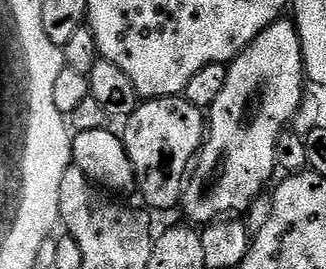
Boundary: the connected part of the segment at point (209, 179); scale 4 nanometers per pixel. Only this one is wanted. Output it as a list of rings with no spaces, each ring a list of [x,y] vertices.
[[[289,18],[276,20],[274,24],[267,26],[267,30],[263,30],[263,34],[259,34],[259,38],[255,38],[255,42],[248,44],[247,47],[231,61],[228,65],[228,70],[227,86],[223,86],[219,98],[215,98],[213,107],[208,109],[207,112],[205,143],[201,145],[201,151],[197,153],[197,159],[192,165],[191,171],[188,173],[187,179],[183,185],[179,208],[180,211],[185,211],[185,216],[189,219],[186,221],[193,226],[208,226],[222,218],[228,217],[230,214],[244,214],[249,211],[251,202],[266,191],[265,183],[272,178],[273,172],[275,173],[275,169],[277,168],[277,139],[292,125],[293,116],[299,110],[301,101],[306,99],[307,96],[307,92],[305,92],[305,88],[307,89],[307,77],[305,75],[301,39],[297,33],[296,24]]]

